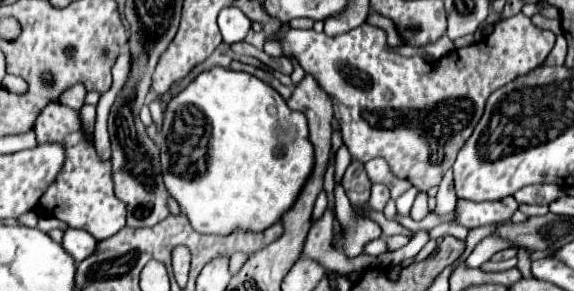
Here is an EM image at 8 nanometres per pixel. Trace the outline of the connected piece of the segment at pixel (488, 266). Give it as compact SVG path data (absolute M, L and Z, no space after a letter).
M509 259L509 261L487 261L481 265L483 271L505 271L505 269L511 269L515 267L517 261L515 259Z

